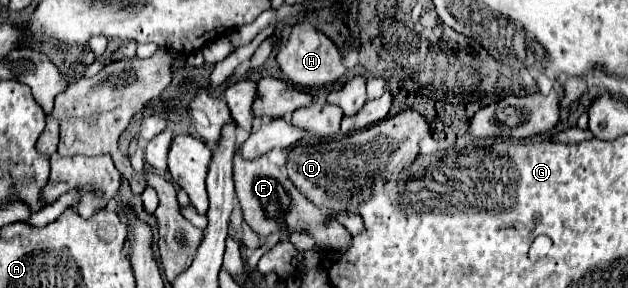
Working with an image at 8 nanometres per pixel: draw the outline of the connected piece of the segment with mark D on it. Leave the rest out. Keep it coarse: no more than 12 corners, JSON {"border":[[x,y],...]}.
{"border":[[413,110],[297,144],[287,176],[321,210],[357,210],[409,166],[429,122]]}

